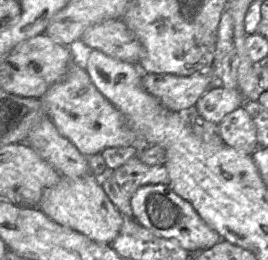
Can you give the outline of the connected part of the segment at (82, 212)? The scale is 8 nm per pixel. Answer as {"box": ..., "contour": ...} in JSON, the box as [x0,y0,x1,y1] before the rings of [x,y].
{"box":[38,173,124,244],"contour":[[[91,173],[79,178],[62,177],[56,185],[43,192],[38,207],[58,224],[104,244],[112,244],[120,232],[124,219],[104,191],[100,179]]]}

